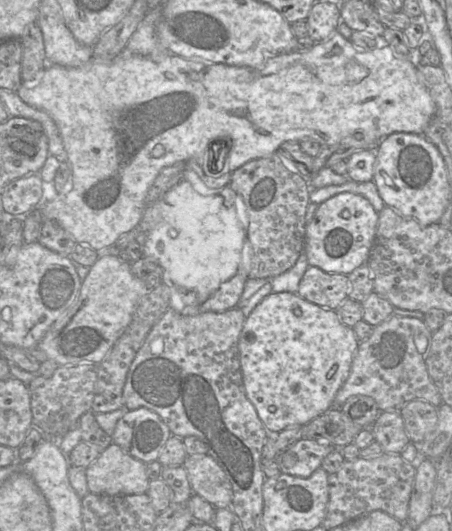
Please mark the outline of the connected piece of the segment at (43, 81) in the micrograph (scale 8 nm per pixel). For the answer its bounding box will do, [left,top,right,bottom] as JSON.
[16,30,436,251]

